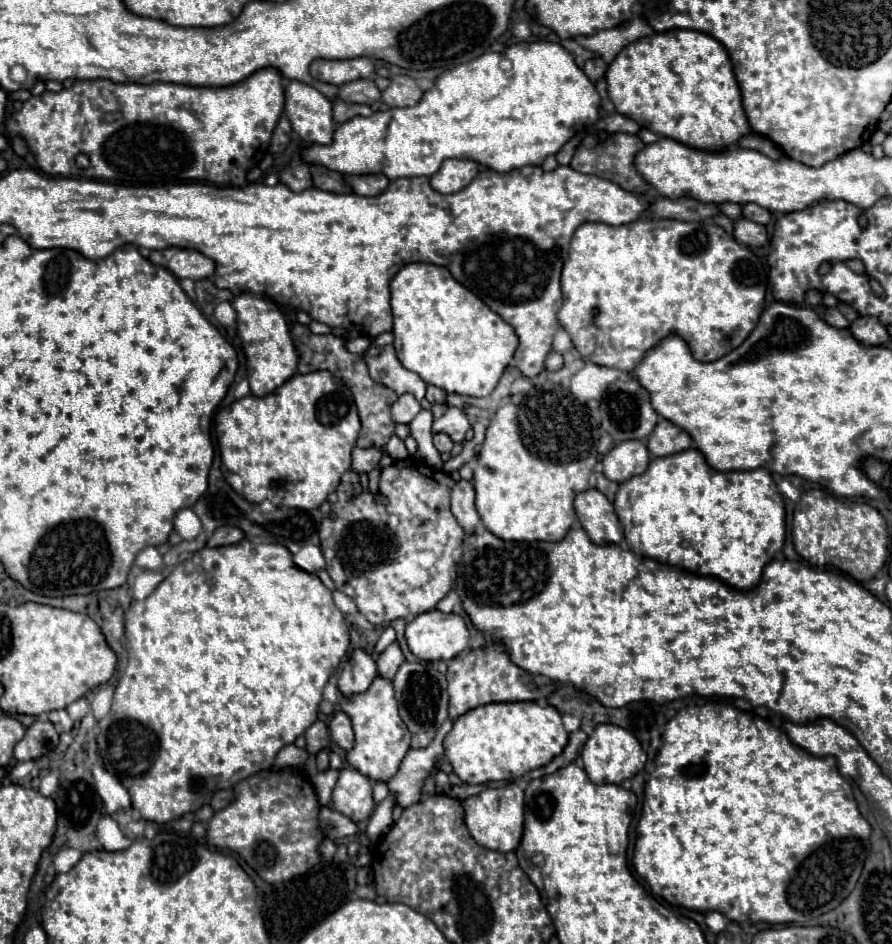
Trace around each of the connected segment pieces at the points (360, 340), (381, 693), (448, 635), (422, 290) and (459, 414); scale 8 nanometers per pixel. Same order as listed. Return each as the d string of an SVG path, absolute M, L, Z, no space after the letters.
M357 336L353 340L347 340L347 350L351 350L353 354L365 354L365 350L371 346L371 340L367 336Z
M377 676L367 692L343 698L341 710L349 714L355 732L355 746L347 752L347 762L369 780L389 782L397 774L411 740L411 734L397 712L391 682L383 682L383 678Z
M429 610L407 624L405 640L419 660L451 660L467 648L469 630L461 616Z
M425 262L403 266L391 280L391 308L397 358L407 370L419 374L425 382L439 386L445 392L463 396L489 396L519 346L513 326L499 318L499 314L495 314L479 296L459 284L443 266Z
M449 408L441 418L437 418L433 422L433 434L447 434L453 442L463 442L469 426L471 424L463 410Z

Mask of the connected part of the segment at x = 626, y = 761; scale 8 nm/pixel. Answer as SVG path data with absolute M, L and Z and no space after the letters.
M599 724L595 728L595 732L589 736L589 740L581 752L581 758L585 764L587 776L595 784L603 784L603 782L621 784L623 780L633 778L644 768L647 761L647 755L639 744L639 740L631 732L627 732L625 728L615 726L615 724Z

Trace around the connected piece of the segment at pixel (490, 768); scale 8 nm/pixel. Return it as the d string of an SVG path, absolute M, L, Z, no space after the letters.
M499 702L485 704L459 716L445 736L445 758L451 762L453 772L467 784L481 784L491 780L513 780L529 770L549 764L563 752L567 744L567 730L563 728L561 714L553 706L539 706L537 702Z

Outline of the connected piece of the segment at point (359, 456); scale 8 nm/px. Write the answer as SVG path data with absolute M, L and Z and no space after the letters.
M353 448L353 470L355 472L369 472L371 468L375 468L381 460L381 456L385 454L383 448Z

